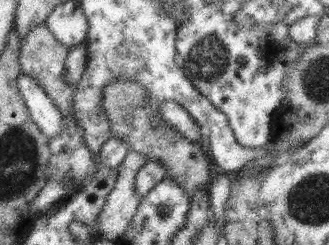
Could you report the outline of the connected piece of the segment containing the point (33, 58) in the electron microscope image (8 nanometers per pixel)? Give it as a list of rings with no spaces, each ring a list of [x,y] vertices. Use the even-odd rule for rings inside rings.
[[[45,23],[35,26],[25,39],[20,41],[19,63],[22,74],[31,76],[41,87],[49,98],[56,104],[56,107],[61,111],[62,116],[70,114],[74,109],[74,92],[76,87],[67,84],[65,80],[65,62],[69,53],[69,49],[59,43]]]

